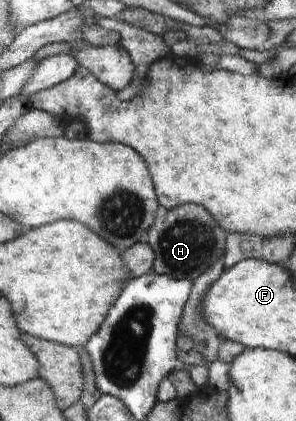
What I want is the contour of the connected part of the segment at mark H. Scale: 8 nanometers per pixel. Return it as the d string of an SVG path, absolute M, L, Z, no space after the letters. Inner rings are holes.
M179 205L161 213L149 231L147 243L155 254L153 271L175 279L195 280L226 253L228 232L201 205Z

